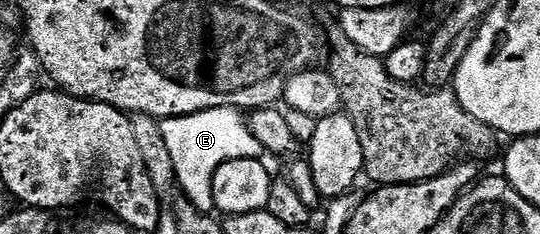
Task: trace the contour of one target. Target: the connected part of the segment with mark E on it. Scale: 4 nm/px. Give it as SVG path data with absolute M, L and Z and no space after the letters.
M232 107L204 109L190 117L167 117L161 121L161 130L167 151L171 151L178 186L183 187L185 198L201 213L214 212L213 176L219 166L244 157L260 158L263 153L259 139L249 130L246 114Z

